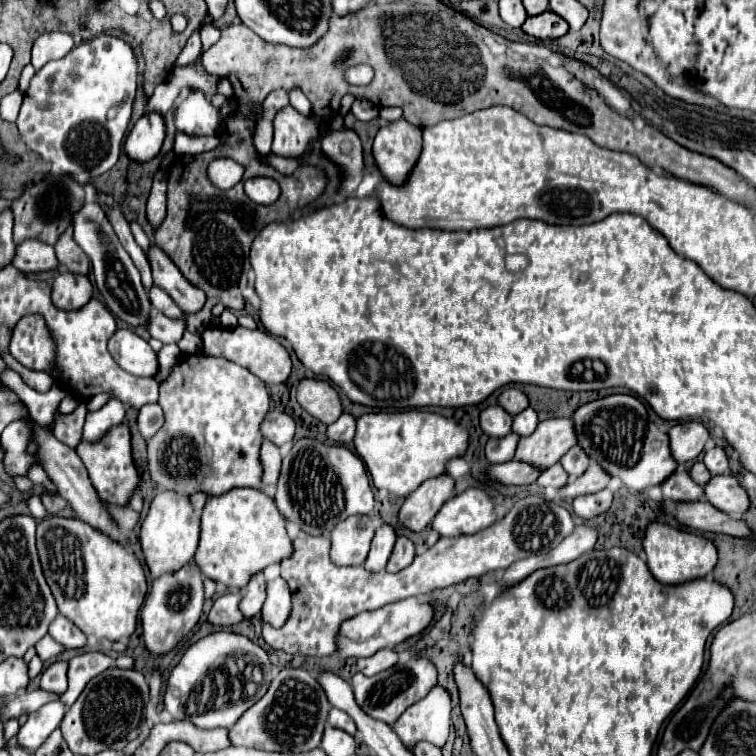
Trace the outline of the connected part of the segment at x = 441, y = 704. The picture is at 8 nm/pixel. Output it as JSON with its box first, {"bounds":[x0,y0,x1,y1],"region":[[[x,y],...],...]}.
{"bounds":[393,686,451,748],"region":[[[435,686],[423,700],[415,702],[415,706],[407,708],[399,716],[393,730],[407,748],[413,748],[417,742],[423,740],[441,748],[449,736],[449,714],[451,696],[445,688]]]}

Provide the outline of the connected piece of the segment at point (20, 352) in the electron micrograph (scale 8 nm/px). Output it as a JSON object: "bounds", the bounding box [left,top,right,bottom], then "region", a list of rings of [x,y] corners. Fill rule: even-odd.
{"bounds":[9,314,59,379],"region":[[[33,314],[19,320],[9,346],[9,354],[17,356],[19,364],[31,370],[47,372],[55,379],[59,375],[59,372],[51,368],[55,353],[55,342],[47,338],[47,324],[43,324],[43,318]]]}

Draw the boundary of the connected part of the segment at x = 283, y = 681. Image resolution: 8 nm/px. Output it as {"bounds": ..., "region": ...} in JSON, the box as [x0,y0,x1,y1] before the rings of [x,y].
{"bounds":[229,668,331,752],"region":[[[283,668],[271,680],[267,694],[229,728],[229,742],[267,752],[309,752],[321,744],[329,710],[331,704],[315,676],[303,668]]]}

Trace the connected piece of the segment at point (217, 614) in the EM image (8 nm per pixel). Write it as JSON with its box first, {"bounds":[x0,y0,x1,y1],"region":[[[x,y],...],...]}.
{"bounds":[209,594,243,626],"region":[[[225,594],[215,600],[211,612],[209,612],[209,622],[215,626],[233,626],[243,620],[243,614],[239,610],[239,594]]]}

